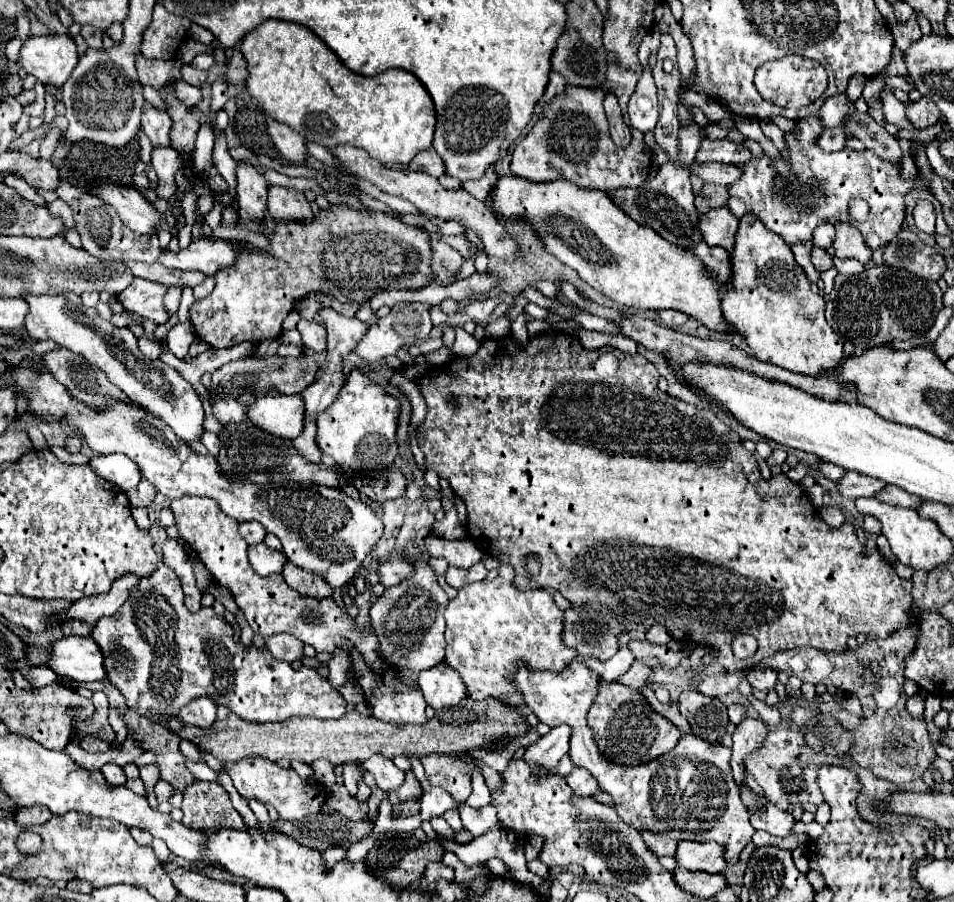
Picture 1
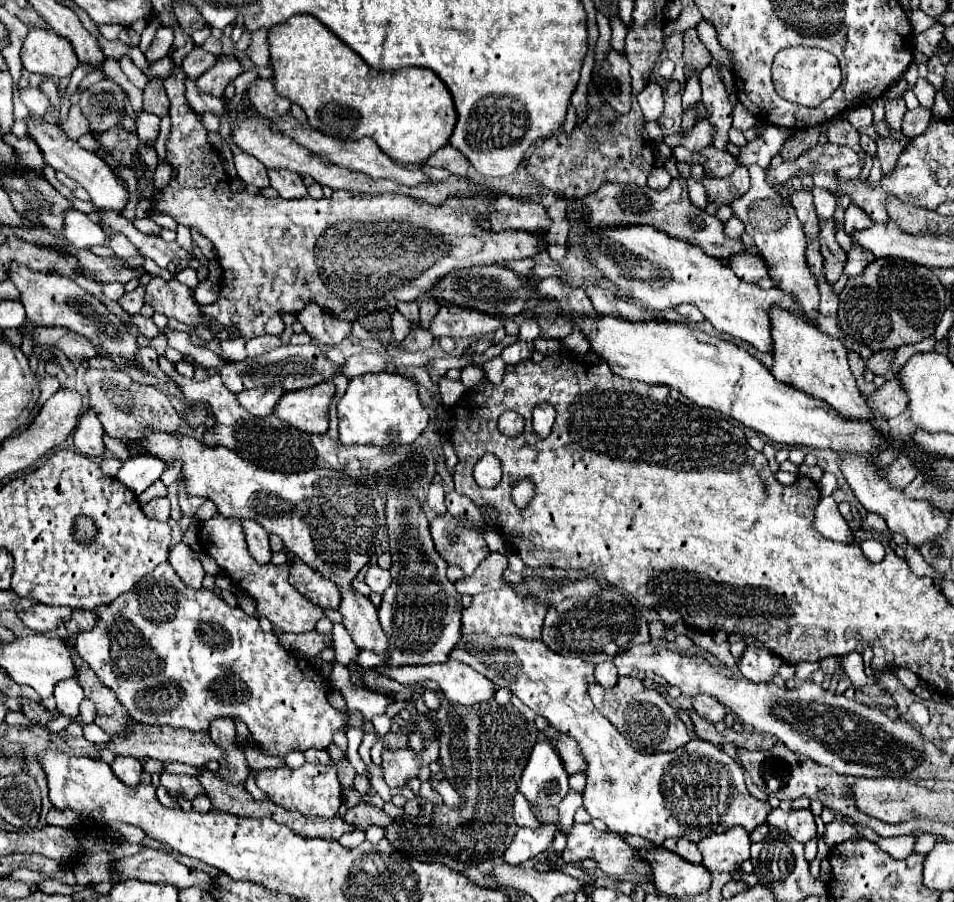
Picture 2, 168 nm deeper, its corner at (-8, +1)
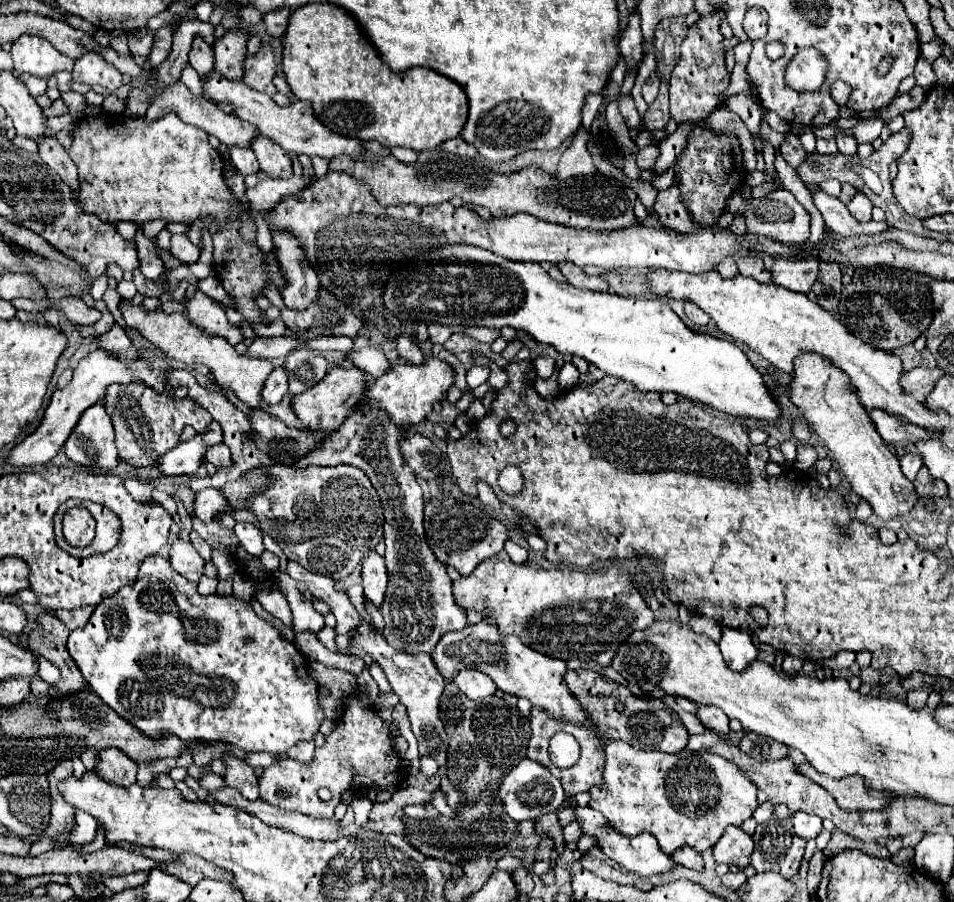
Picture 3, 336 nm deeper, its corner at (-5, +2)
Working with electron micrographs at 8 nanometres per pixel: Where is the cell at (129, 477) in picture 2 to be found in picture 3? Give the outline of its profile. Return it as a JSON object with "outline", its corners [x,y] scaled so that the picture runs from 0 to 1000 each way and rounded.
{"outline":[[[223,467],[215,482],[204,482],[196,491],[181,496],[179,500],[175,500],[171,507],[167,507],[162,511],[162,518],[171,527],[202,527],[211,516],[215,496],[221,496],[221,493],[230,491],[232,487],[234,487],[234,482],[232,482],[230,469]]]}

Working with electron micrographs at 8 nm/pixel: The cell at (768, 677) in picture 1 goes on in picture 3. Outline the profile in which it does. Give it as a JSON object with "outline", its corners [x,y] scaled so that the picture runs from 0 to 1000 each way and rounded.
{"outline":[[[758,695],[754,720],[760,728],[762,739],[768,744],[781,744],[796,728],[796,722],[789,715],[785,702],[770,700],[766,695]]]}

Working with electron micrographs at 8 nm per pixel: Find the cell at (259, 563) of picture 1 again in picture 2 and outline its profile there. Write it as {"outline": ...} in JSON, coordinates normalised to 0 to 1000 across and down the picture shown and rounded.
{"outline":[[[252,576],[256,592],[258,592],[258,603],[262,614],[273,623],[273,625],[281,625],[285,619],[285,610],[281,605],[281,590],[270,583],[270,579],[262,579],[262,576]]]}

